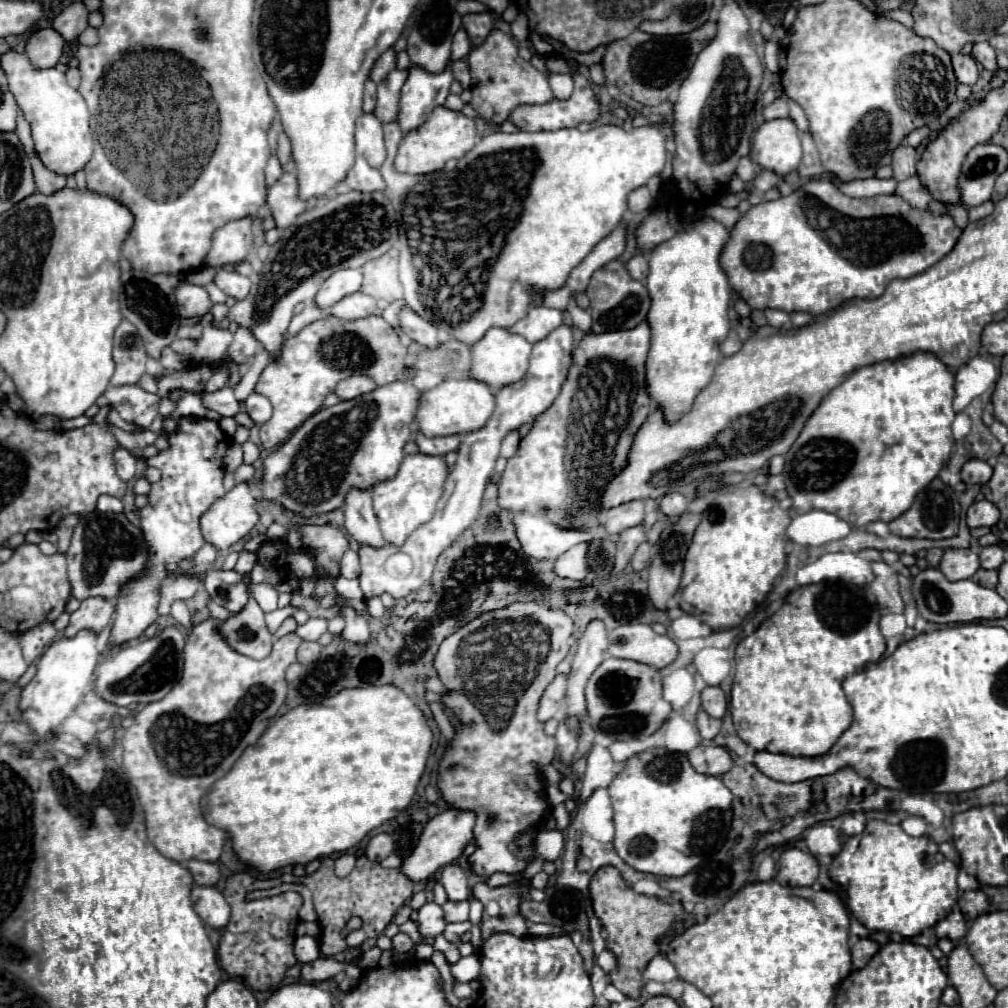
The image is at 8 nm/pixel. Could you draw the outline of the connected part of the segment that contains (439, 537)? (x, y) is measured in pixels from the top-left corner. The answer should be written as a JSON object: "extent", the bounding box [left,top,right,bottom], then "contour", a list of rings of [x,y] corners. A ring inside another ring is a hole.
{"extent":[358,323,574,601],"contour":[[[564,323],[558,329],[554,329],[548,337],[544,337],[540,343],[534,345],[530,367],[528,367],[524,379],[520,379],[520,383],[510,383],[508,387],[502,387],[496,393],[496,409],[494,409],[492,417],[488,419],[488,423],[482,429],[468,433],[464,437],[464,441],[460,443],[460,455],[448,473],[444,495],[438,501],[438,509],[436,509],[434,517],[426,525],[418,527],[402,547],[394,547],[394,545],[386,545],[382,549],[360,547],[358,555],[360,555],[362,573],[360,573],[358,581],[360,581],[360,589],[362,589],[366,601],[372,597],[378,597],[382,593],[390,593],[394,599],[402,599],[404,595],[422,587],[432,577],[432,571],[434,571],[434,565],[436,565],[436,559],[440,557],[440,553],[444,549],[448,549],[476,521],[476,517],[480,513],[482,493],[488,485],[488,477],[494,471],[494,463],[500,455],[502,439],[512,429],[518,429],[520,425],[534,421],[538,415],[542,415],[554,403],[554,399],[560,393],[560,387],[568,375],[570,363],[572,363],[572,349],[574,349],[572,327],[564,325]],[[396,551],[402,551],[412,557],[414,567],[406,579],[386,579],[386,575],[384,575],[384,563]]]}

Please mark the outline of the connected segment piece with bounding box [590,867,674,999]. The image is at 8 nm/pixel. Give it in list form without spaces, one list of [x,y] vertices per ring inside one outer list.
[[[602,867],[594,873],[590,881],[590,897],[592,897],[596,917],[602,921],[604,929],[608,931],[608,939],[606,939],[608,949],[618,959],[620,975],[610,975],[612,985],[616,985],[624,995],[638,999],[642,989],[642,971],[646,969],[650,959],[658,953],[658,939],[666,933],[670,923],[674,921],[670,903],[658,897],[634,893],[632,887],[626,885],[626,881],[622,879],[616,867]]]

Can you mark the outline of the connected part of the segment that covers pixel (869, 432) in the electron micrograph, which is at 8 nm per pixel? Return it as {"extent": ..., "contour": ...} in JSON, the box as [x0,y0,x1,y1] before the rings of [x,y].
{"extent":[782,351,956,527],"contour":[[[918,351],[914,355],[906,355],[906,357],[900,357],[900,359],[894,359],[894,361],[874,363],[872,367],[862,367],[860,371],[854,371],[840,387],[836,387],[824,399],[824,403],[820,403],[820,407],[812,413],[812,417],[804,425],[804,431],[800,431],[796,443],[790,447],[788,455],[784,455],[786,465],[784,465],[782,477],[784,477],[784,483],[786,483],[788,497],[792,499],[792,511],[794,513],[806,513],[806,511],[812,511],[812,509],[822,509],[822,511],[838,515],[840,519],[848,519],[850,515],[854,515],[854,527],[864,527],[872,521],[886,521],[888,523],[888,521],[900,517],[904,511],[908,511],[908,507],[912,505],[918,491],[922,491],[940,473],[940,469],[944,467],[944,461],[948,459],[948,455],[954,447],[954,437],[952,437],[950,425],[952,425],[956,413],[952,409],[952,399],[954,399],[954,375],[932,353]]]}

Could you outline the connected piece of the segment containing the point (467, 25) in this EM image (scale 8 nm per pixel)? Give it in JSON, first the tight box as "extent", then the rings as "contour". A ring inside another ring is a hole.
{"extent":[462,13,494,47],"contour":[[[476,13],[476,15],[464,15],[462,25],[468,31],[472,47],[482,45],[488,33],[494,29],[494,17],[490,13]]]}

